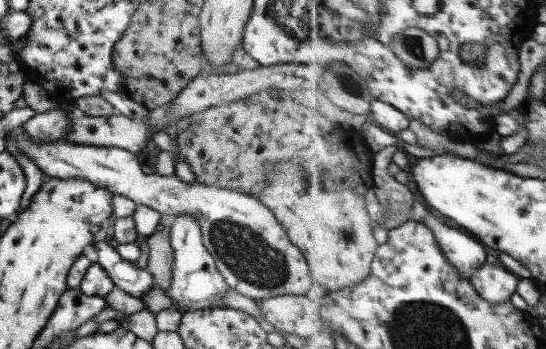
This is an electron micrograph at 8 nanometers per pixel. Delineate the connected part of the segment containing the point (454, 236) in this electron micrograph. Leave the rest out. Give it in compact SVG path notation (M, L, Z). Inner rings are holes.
M428 213L422 222L431 228L450 262L465 278L470 279L474 270L478 270L478 267L486 262L489 253L493 252L472 233L465 229L449 227L431 213Z

